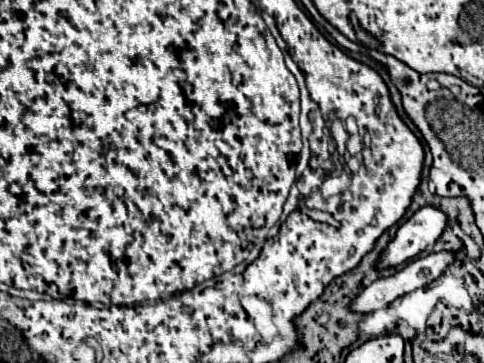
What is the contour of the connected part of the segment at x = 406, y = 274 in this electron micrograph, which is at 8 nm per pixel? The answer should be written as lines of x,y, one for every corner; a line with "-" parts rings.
432,252
420,256
418,260
410,262
404,270
396,272
394,276
378,278
376,282
372,282
348,304
348,310
352,310
354,314
372,314
388,306
398,296
414,292
416,288
436,280
452,260
454,260
452,252
438,252
438,254

